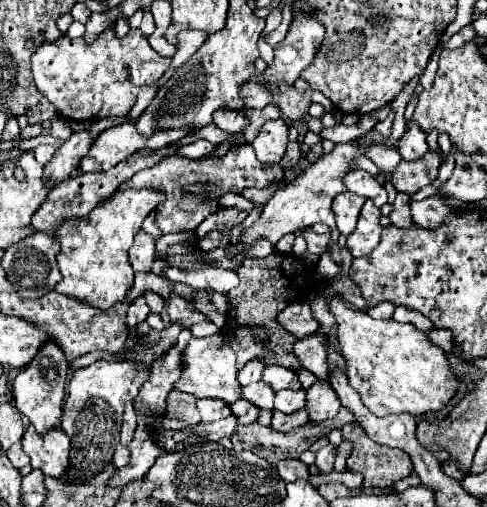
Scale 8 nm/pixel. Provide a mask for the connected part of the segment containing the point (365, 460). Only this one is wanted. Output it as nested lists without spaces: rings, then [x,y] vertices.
[[[350,423],[350,425],[342,427],[342,439],[352,443],[352,453],[350,453],[348,461],[346,461],[346,467],[348,467],[348,471],[360,473],[364,477],[362,489],[392,487],[392,483],[396,483],[398,479],[408,477],[412,472],[412,461],[410,461],[410,455],[406,455],[406,451],[402,451],[402,449],[390,449],[386,445],[380,445],[380,443],[372,441],[366,435],[366,431],[360,425],[356,425],[356,423]]]

